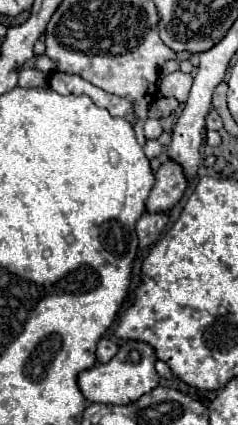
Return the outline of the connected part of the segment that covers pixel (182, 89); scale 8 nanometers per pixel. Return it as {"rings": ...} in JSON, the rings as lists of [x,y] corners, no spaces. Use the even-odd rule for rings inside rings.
{"rings":[[[175,71],[175,73],[169,73],[165,77],[161,75],[157,81],[157,89],[159,89],[159,95],[171,95],[179,103],[185,103],[189,89],[191,89],[191,83],[193,83],[191,75]]]}

